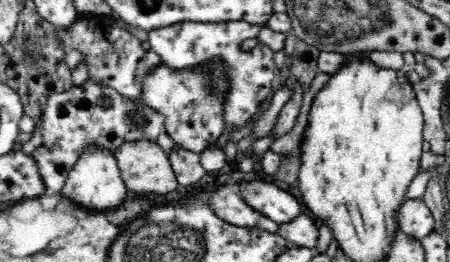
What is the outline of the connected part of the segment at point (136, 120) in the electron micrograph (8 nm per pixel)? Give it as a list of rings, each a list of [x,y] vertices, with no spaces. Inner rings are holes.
[[[88,78],[80,86],[73,85],[67,91],[53,93],[47,100],[40,120],[31,138],[21,144],[21,151],[37,162],[37,171],[44,181],[46,194],[59,194],[71,168],[87,146],[113,152],[123,143],[147,140],[155,142],[164,131],[165,116],[137,99],[121,96],[113,88]]]

